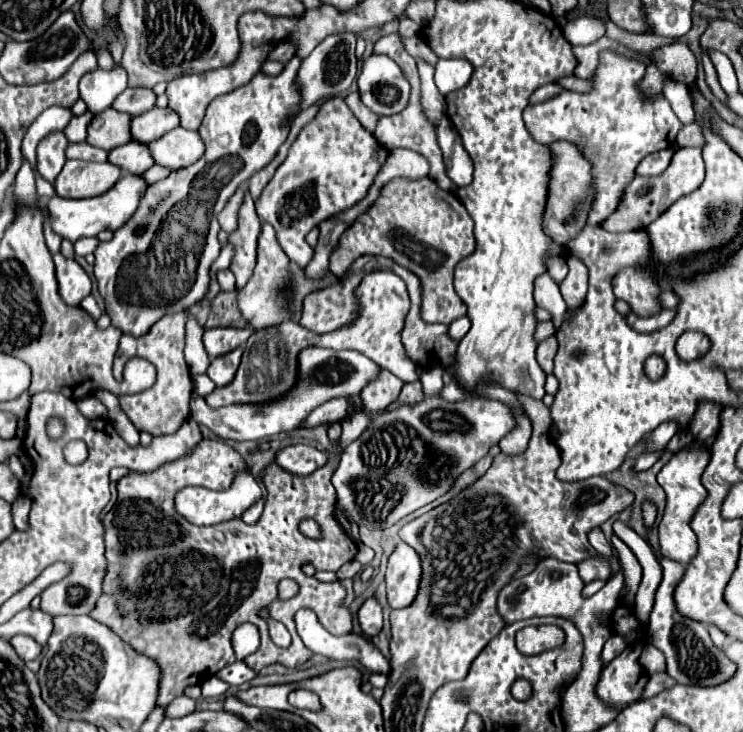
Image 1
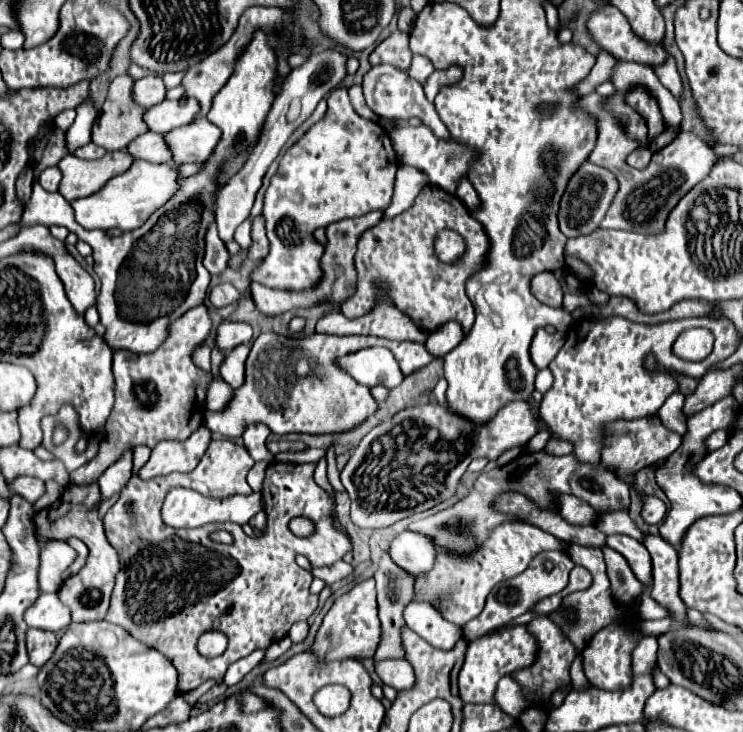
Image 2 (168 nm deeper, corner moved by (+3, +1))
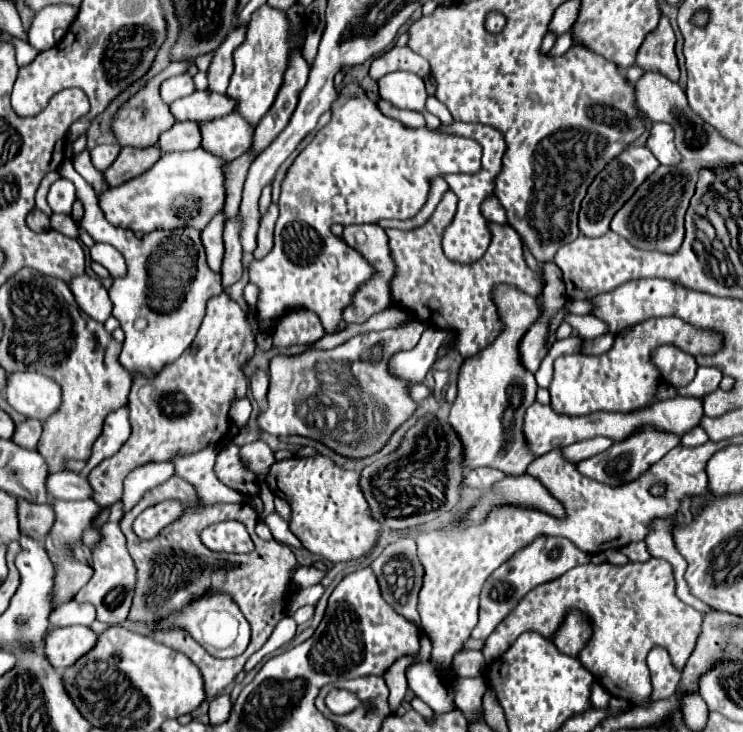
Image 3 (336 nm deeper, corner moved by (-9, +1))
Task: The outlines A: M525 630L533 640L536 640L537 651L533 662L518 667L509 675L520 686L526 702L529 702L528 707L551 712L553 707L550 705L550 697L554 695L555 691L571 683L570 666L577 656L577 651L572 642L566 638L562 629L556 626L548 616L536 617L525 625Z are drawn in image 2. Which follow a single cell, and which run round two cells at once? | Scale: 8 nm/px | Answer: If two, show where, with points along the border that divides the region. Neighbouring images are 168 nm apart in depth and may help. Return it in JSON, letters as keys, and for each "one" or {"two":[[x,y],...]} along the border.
{"A":"one"}

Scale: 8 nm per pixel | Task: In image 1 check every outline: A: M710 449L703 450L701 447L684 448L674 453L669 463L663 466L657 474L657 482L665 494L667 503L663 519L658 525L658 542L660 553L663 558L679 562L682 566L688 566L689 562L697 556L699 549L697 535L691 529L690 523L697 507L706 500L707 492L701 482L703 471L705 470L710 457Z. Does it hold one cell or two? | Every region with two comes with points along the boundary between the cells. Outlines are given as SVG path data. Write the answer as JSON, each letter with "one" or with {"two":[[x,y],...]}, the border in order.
{"A":"one"}

